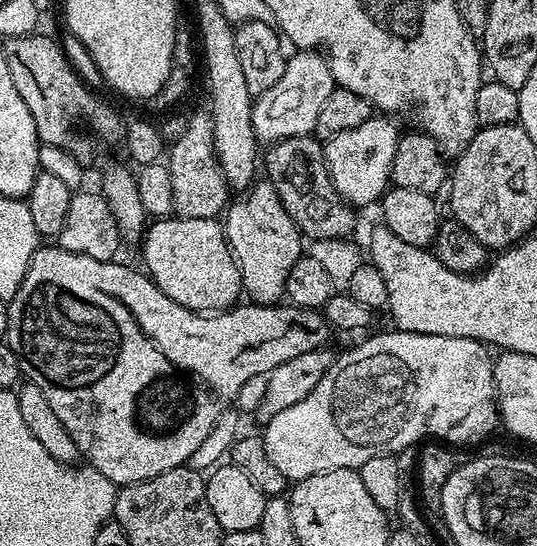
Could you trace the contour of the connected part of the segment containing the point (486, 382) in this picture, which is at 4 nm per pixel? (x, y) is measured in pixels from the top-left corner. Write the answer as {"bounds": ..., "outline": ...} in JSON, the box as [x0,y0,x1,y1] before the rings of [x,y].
{"bounds":[260,332,499,483],"outline":[[[393,332],[378,333],[375,337],[370,337],[367,341],[352,346],[347,353],[342,353],[339,357],[335,356],[331,360],[328,371],[320,379],[320,383],[316,383],[316,387],[312,387],[312,391],[307,397],[300,399],[300,403],[292,403],[292,407],[284,407],[284,411],[280,411],[280,415],[276,415],[271,421],[265,422],[263,429],[266,430],[261,430],[260,436],[263,443],[266,444],[268,459],[272,459],[272,463],[279,469],[280,475],[286,477],[287,482],[297,483],[308,479],[312,475],[320,475],[337,469],[353,469],[356,471],[361,465],[368,463],[368,459],[372,459],[376,455],[395,455],[402,448],[409,445],[417,446],[427,439],[437,439],[439,442],[449,443],[454,447],[470,445],[473,441],[484,440],[494,428],[499,428],[498,399],[494,383],[495,358],[483,342],[473,341],[471,337]]]}

